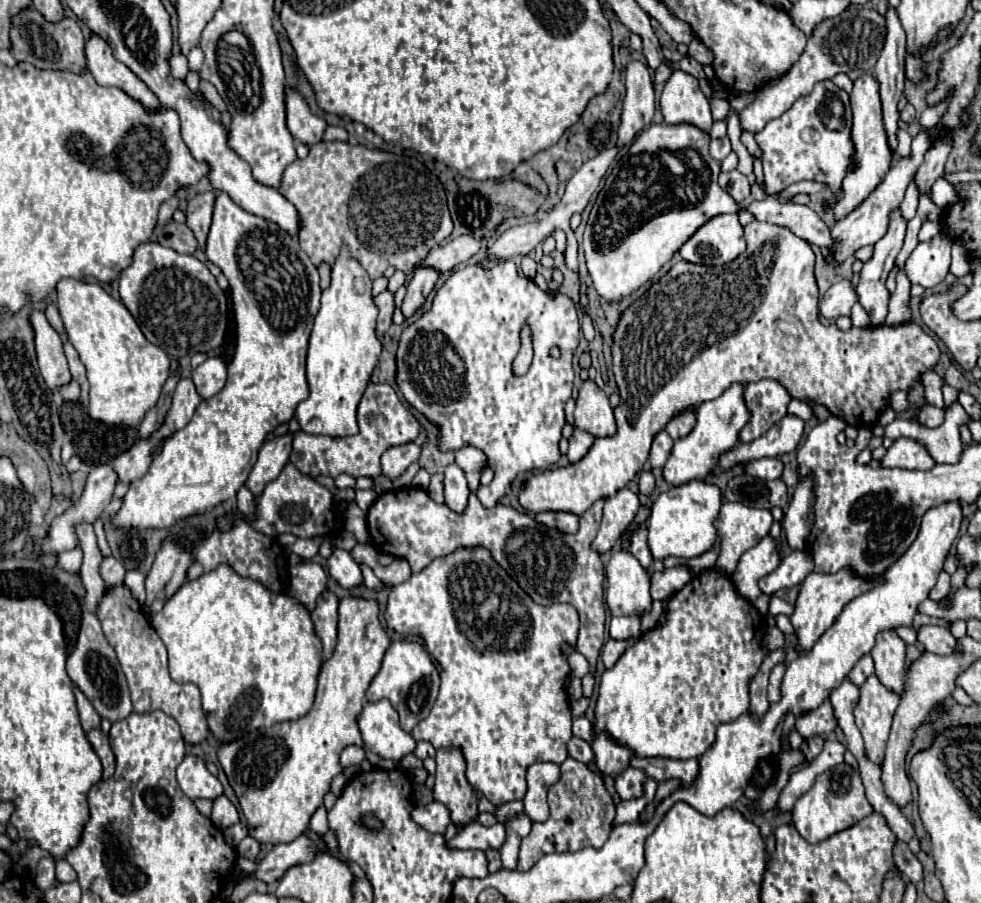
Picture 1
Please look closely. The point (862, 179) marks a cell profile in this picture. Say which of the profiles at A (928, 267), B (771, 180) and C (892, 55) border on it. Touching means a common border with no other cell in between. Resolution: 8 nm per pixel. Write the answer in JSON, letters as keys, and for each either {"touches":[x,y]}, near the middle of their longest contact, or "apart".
{"A":"apart","B":{"touches":[852,144]},"C":{"touches":[882,114]}}

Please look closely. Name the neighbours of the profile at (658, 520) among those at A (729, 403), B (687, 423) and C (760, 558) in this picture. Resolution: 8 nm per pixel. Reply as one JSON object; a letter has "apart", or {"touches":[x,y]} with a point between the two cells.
{"A":{"touches":[690,480]},"B":"apart","C":"apart"}

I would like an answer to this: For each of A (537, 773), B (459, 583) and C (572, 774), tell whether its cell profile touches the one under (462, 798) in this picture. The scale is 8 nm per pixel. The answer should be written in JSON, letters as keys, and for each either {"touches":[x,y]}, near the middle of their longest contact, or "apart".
{"A":"apart","B":{"touches":[464,762]},"C":"apart"}

